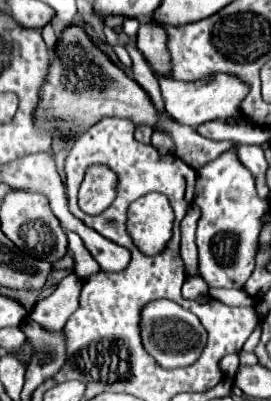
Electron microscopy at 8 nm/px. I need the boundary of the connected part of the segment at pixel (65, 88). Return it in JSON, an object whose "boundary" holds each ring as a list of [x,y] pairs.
{"boundary":[[[66,27],[60,35],[60,41],[50,53],[50,69],[44,79],[44,87],[40,87],[40,107],[36,107],[36,123],[40,123],[40,127],[44,127],[44,131],[48,133],[58,131],[62,139],[76,139],[88,127],[92,127],[92,123],[104,117],[114,117],[118,111],[122,111],[122,119],[130,119],[134,125],[148,125],[152,129],[164,127],[164,131],[168,131],[168,135],[172,135],[176,143],[176,155],[188,165],[210,163],[220,153],[232,147],[232,141],[206,139],[192,127],[184,127],[170,115],[156,111],[156,107],[148,99],[148,93],[120,67],[116,67],[104,51],[96,47],[84,27]]]}

